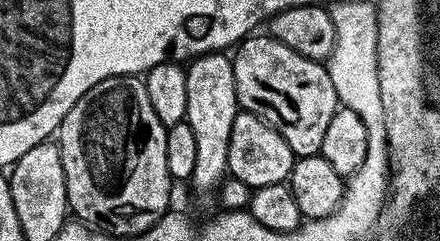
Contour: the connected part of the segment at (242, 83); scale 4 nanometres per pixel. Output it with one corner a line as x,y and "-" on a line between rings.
249,35
235,46
232,66
236,103
243,112
258,115
292,148
297,158
314,157
322,147
326,127
334,119
338,102
327,68
311,61
271,35

